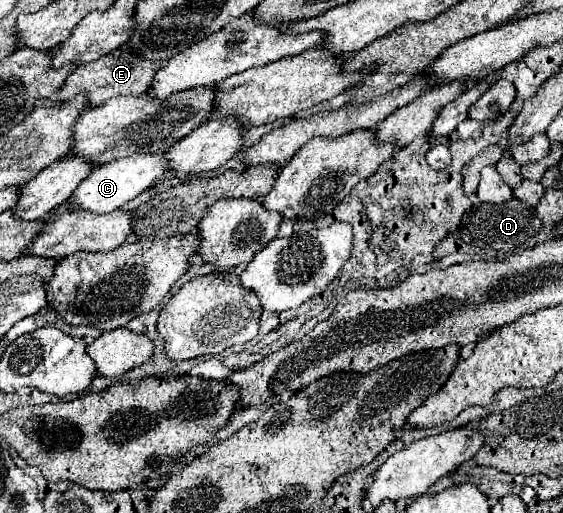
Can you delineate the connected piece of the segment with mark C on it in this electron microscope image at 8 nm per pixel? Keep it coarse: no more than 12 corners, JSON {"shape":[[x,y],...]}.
{"shape":[[161,155],[95,167],[69,207],[111,213],[165,175]]}

